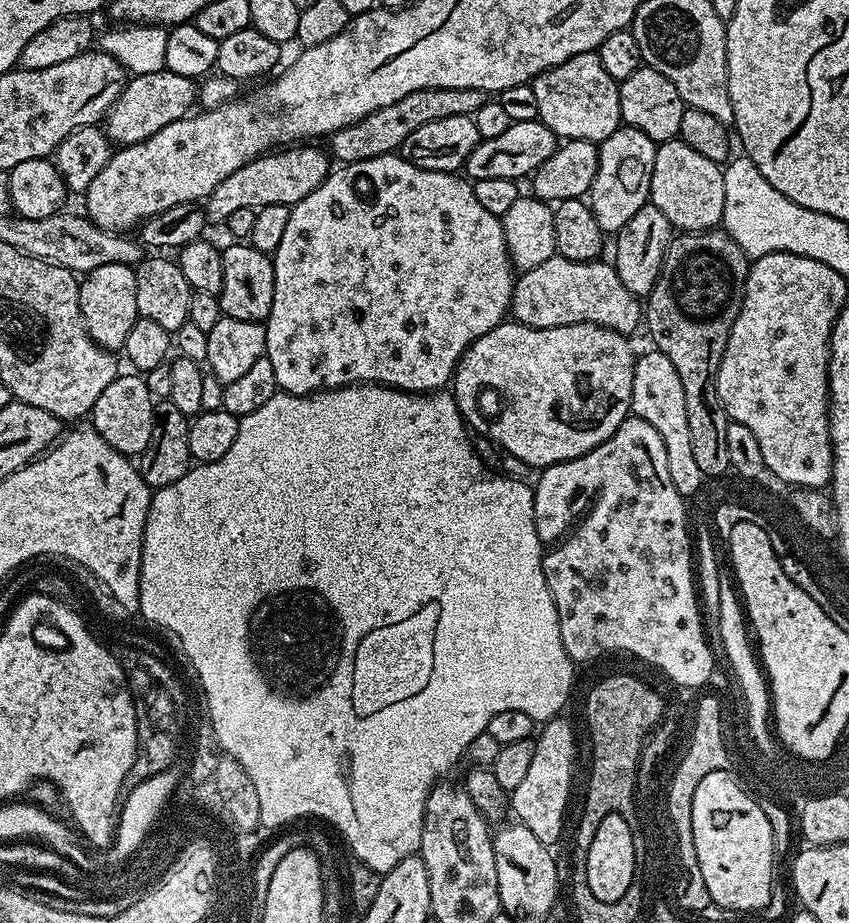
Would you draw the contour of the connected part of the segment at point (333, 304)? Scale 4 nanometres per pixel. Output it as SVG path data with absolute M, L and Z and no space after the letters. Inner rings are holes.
M399 154L366 158L362 162L346 164L337 167L337 169L337 172L336 169L329 171L328 176L322 182L322 186L318 186L318 190L306 194L306 198L302 198L302 202L291 205L290 222L286 222L286 230L282 234L282 242L278 242L274 253L272 261L274 266L274 302L270 306L270 314L264 324L264 329L266 330L266 355L270 366L274 366L276 387L281 392L289 392L291 396L311 396L313 392L323 392L330 388L345 388L348 384L386 384L389 388L399 388L401 392L418 392L421 394L441 391L451 381L456 370L456 363L464 357L466 349L472 347L472 343L482 334L486 334L494 326L505 323L512 307L514 265L508 256L506 234L504 233L501 217L490 214L490 210L482 210L482 205L479 204L478 198L474 198L472 184L463 175L451 172L422 170L418 166L406 162Z

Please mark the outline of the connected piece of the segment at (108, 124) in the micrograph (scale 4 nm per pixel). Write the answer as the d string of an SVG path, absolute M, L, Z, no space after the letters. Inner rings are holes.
M167 70L132 76L125 83L122 94L116 99L114 106L108 111L102 128L107 132L108 139L113 145L137 144L158 134L162 126L170 126L170 122L178 122L183 116L189 115L197 104L198 84L196 80Z

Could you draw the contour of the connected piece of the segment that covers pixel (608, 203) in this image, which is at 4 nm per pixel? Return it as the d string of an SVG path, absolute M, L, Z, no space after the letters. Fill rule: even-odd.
M621 126L614 130L614 134L610 134L604 140L599 141L598 147L600 150L598 154L598 174L594 174L590 203L594 218L598 218L600 229L606 234L615 234L624 229L626 222L630 222L630 218L634 218L634 214L638 214L638 210L642 210L644 204L649 203L650 178L654 170L654 154L658 144L657 141L650 139L646 134L642 134L642 130Z

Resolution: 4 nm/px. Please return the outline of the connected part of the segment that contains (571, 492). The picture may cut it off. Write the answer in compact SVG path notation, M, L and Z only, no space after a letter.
M629 415L627 420L614 430L606 442L602 442L594 450L582 454L573 460L564 460L560 464L551 464L539 473L540 481L534 484L534 518L536 529L544 542L552 540L550 547L543 553L544 572L558 610L558 626L562 630L562 646L566 646L566 654L574 662L592 660L603 652L629 652L656 668L661 668L670 679L684 688L700 688L712 676L713 653L707 652L700 641L700 624L696 622L696 610L692 602L692 584L687 584L686 566L693 561L694 550L688 541L688 520L684 517L685 497L674 490L674 482L670 482L670 470L666 466L666 446L662 438L658 438L658 430L650 426L650 422L639 420Z

